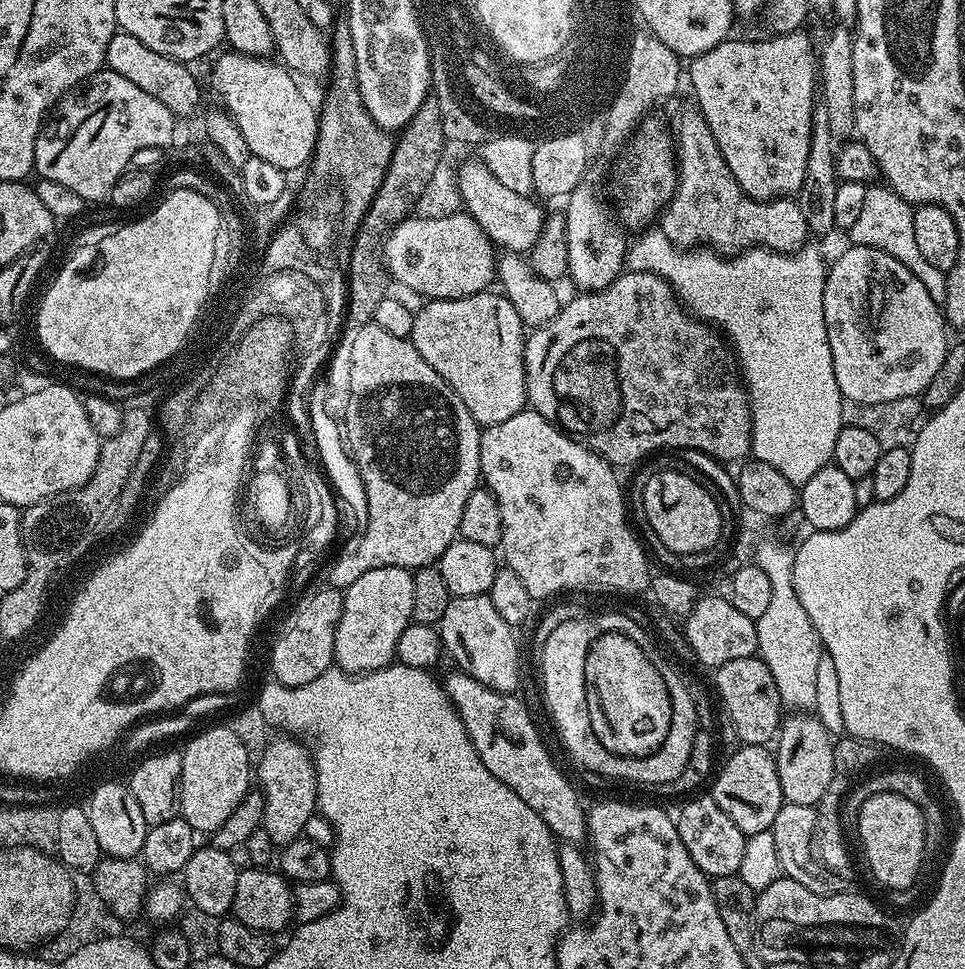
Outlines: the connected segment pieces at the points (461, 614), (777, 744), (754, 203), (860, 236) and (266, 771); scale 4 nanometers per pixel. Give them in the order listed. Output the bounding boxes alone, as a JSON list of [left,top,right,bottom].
[[438,594,520,692],[774,710,838,806],[658,106,809,254],[850,186,946,305],[254,738,317,846]]

